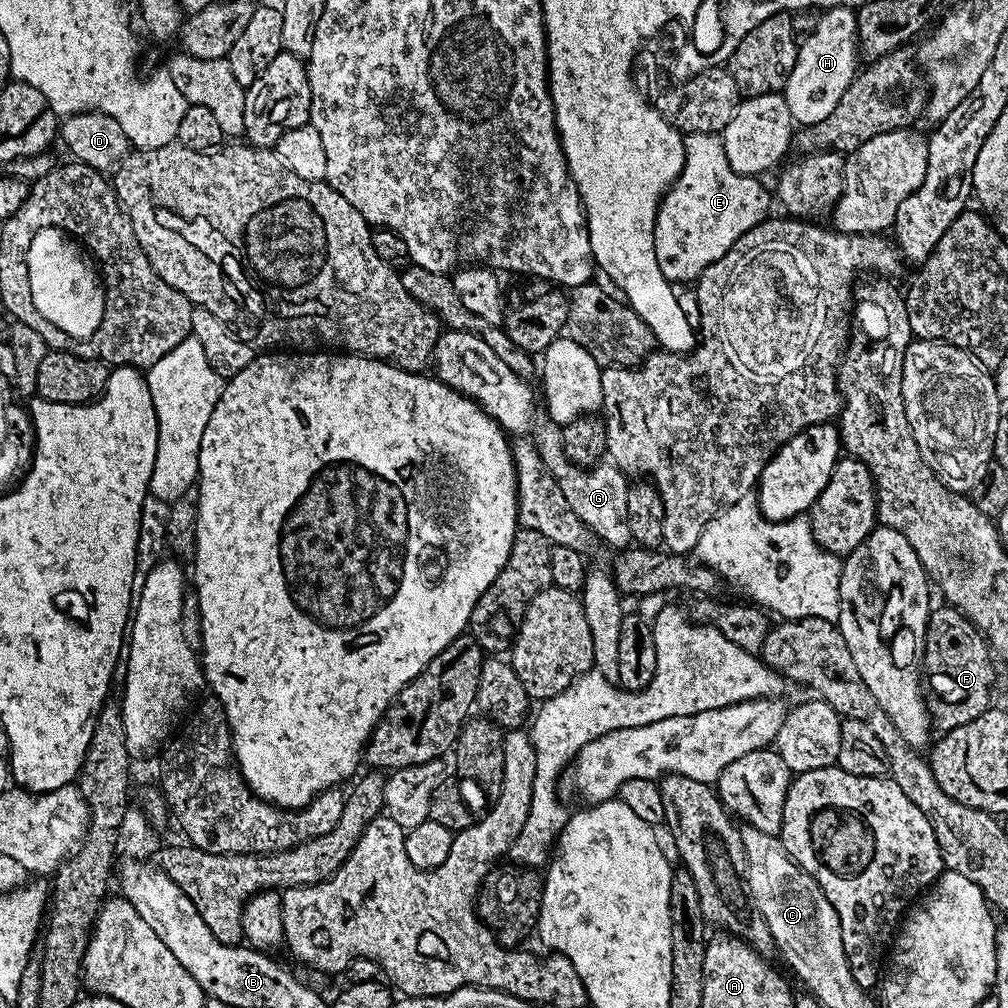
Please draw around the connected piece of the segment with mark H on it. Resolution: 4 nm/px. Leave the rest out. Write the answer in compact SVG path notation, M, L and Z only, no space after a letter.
M837 7L821 11L818 30L803 37L796 49L794 70L790 70L790 78L782 93L797 125L807 126L822 122L822 118L826 118L826 114L830 114L830 110L838 106L842 94L846 94L858 75L856 56L858 60L855 11Z

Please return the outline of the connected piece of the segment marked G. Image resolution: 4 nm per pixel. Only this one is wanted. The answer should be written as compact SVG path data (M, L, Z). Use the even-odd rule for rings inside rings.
M537 423L534 439L542 462L546 462L546 470L550 470L554 482L558 482L566 502L570 502L570 510L574 510L574 514L578 514L580 521L593 532L596 539L607 547L608 544L612 550L629 547L633 543L630 522L626 522L626 494L630 480L625 472L611 462L597 463L591 470L573 462L564 448L564 428L556 423Z

